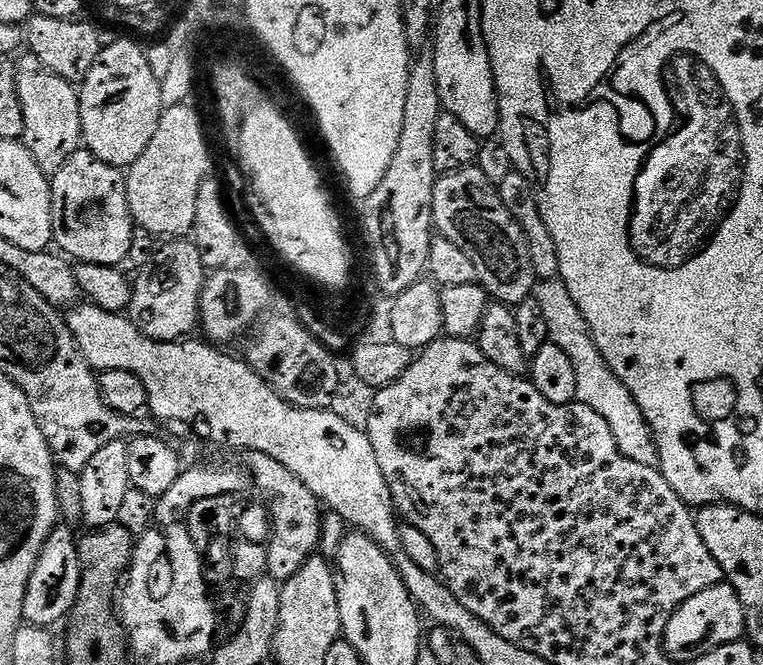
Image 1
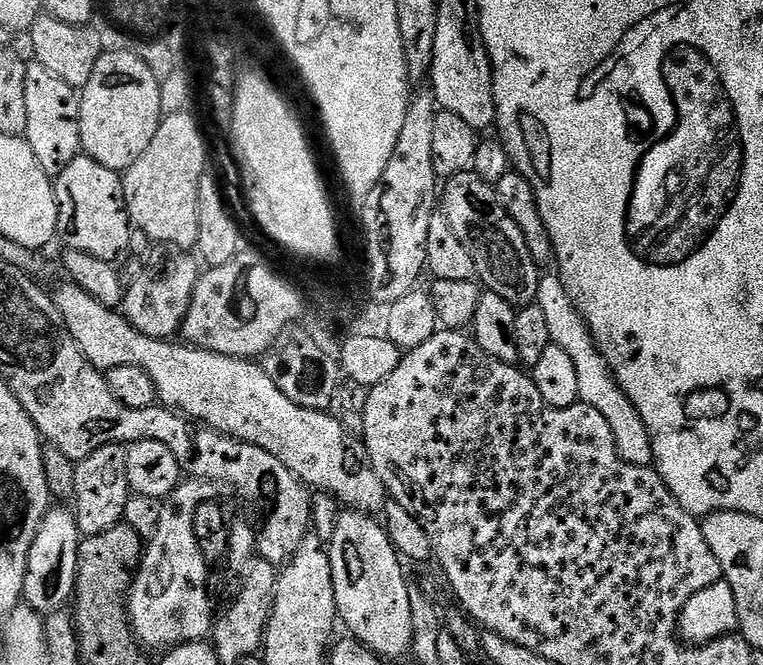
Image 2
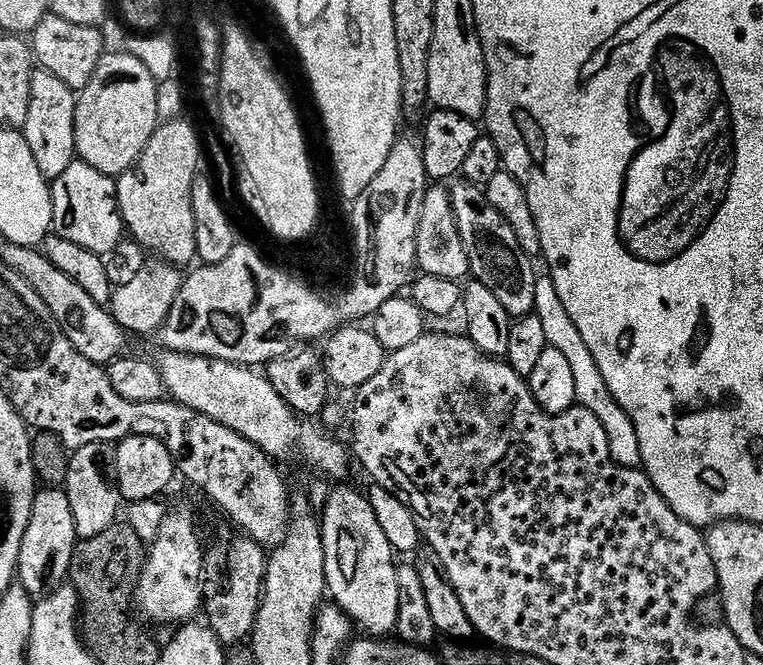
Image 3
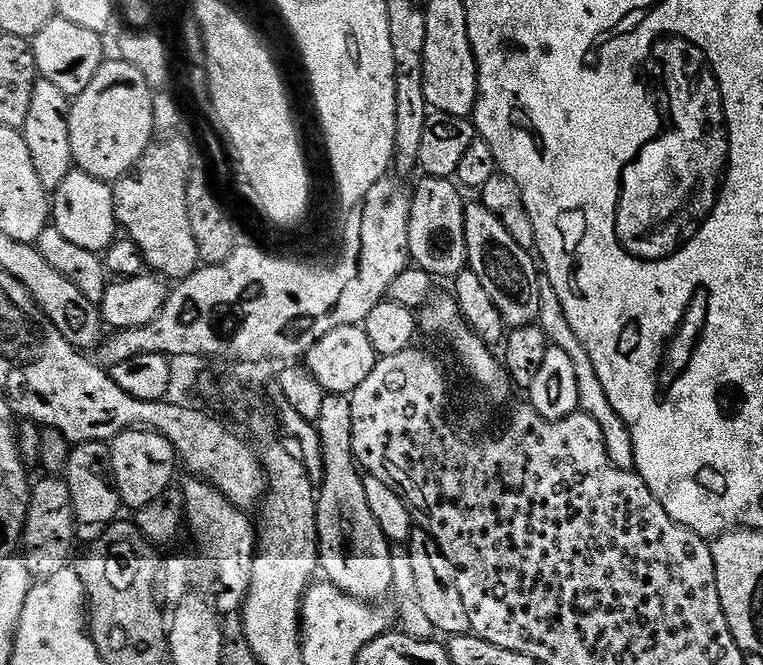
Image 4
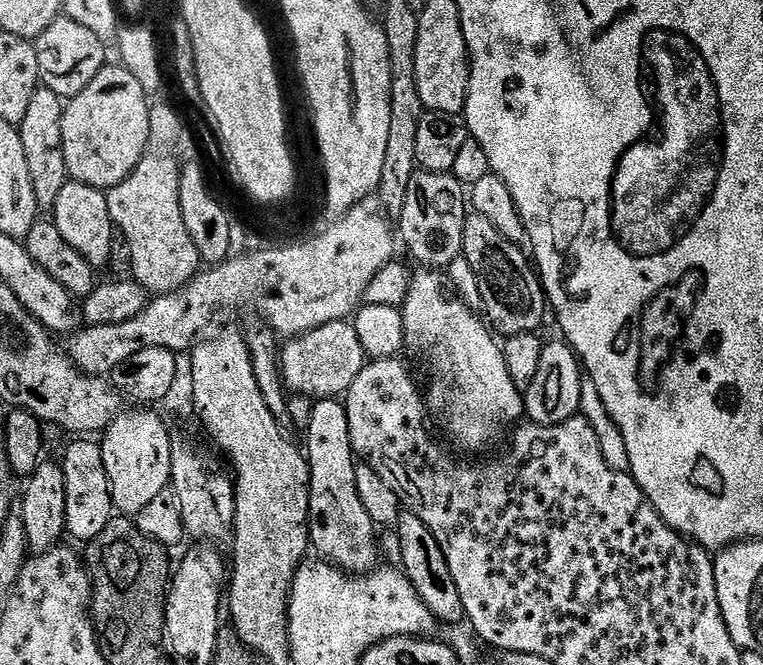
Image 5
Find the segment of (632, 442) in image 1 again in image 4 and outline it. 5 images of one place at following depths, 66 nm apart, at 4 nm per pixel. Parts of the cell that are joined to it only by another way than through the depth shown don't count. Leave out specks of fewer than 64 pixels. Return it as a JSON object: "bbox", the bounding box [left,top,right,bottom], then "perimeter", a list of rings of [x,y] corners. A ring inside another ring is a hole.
{"bbox":[538,278,635,469],"perimeter":[[[546,278],[540,281],[540,318],[538,323],[540,329],[546,334],[551,347],[561,348],[566,350],[566,354],[570,354],[570,362],[574,362],[574,374],[578,378],[579,411],[584,412],[587,416],[593,416],[598,422],[598,426],[602,426],[606,450],[612,464],[619,468],[635,469],[632,441],[628,438],[628,431],[618,418],[614,406],[610,406],[610,398],[606,398],[606,390],[602,390],[602,382],[598,382],[598,374],[594,374],[594,362],[590,362],[590,354],[586,354],[582,342],[578,342],[578,334],[574,334],[574,330],[570,330],[570,322],[566,322],[562,302],[558,302],[558,294],[554,294],[554,286],[550,286],[550,282]]]}

